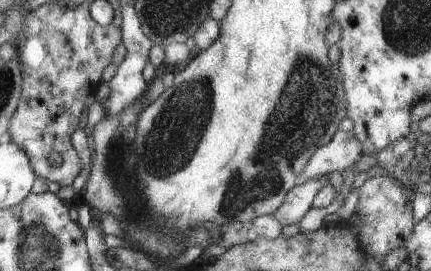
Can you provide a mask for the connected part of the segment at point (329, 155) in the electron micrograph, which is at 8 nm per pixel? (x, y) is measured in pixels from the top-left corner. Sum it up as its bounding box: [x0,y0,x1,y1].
[298,131,363,184]

